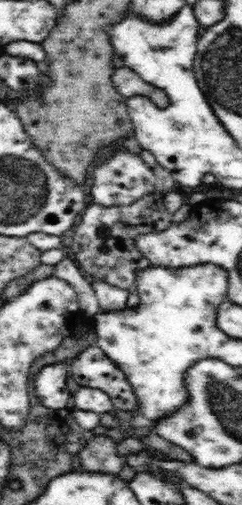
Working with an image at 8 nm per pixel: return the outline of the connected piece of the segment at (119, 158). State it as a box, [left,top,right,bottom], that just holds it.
[90,151,158,206]

